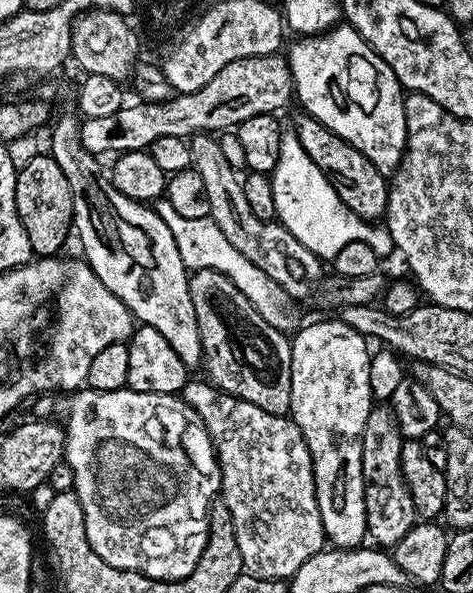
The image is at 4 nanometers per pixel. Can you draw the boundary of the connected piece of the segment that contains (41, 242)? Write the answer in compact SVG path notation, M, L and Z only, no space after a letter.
M37 155L16 175L16 210L18 219L30 239L30 247L37 258L54 257L67 243L73 232L72 212L74 199L70 195L70 182L62 175L62 167L51 155Z

